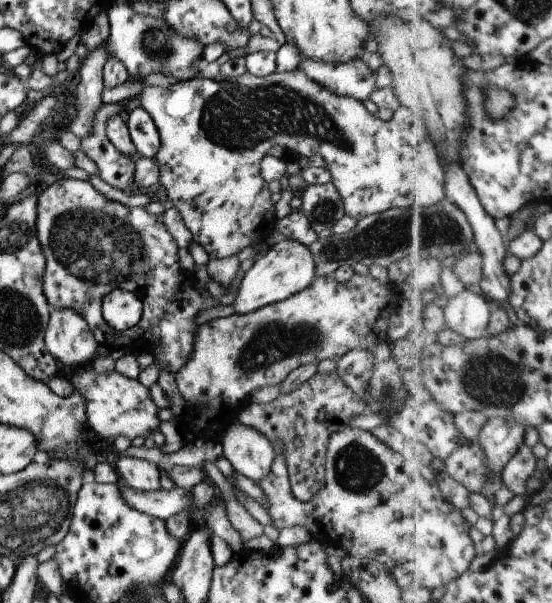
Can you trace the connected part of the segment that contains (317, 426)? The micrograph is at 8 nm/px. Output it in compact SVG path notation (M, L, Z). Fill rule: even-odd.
M316 371L312 378L290 394L279 394L278 398L265 404L249 402L240 411L238 421L244 426L256 428L260 434L267 436L271 443L276 442L278 450L284 450L292 494L298 500L308 502L324 488L324 462L330 436L344 430L354 417L365 414L368 410L363 396L355 393L336 371L330 374Z

